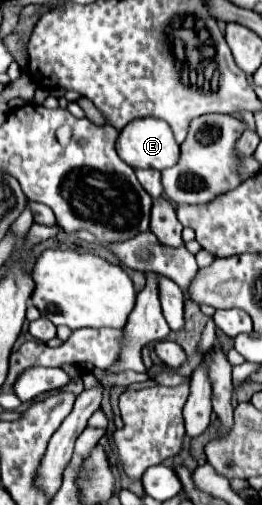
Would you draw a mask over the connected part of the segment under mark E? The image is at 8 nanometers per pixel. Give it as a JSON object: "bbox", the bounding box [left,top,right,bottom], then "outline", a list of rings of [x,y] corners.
{"bbox":[115,118,179,170],"outline":[[[159,118],[129,122],[119,132],[115,150],[131,168],[165,170],[179,160],[179,144],[175,142],[171,128]]]}

